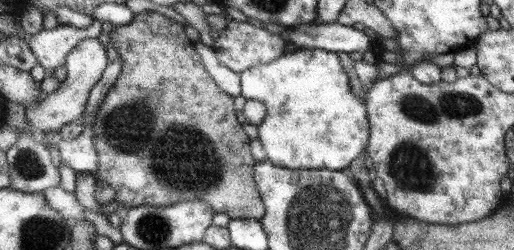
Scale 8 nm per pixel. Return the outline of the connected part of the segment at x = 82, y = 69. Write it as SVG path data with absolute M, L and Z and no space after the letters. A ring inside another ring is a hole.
M98 38L82 40L66 57L67 75L58 89L51 94L45 95L39 101L39 104L33 106L33 108L26 108L25 121L28 126L32 127L33 130L42 130L47 133L48 131L58 131L67 123L81 121L91 90L102 78L108 65L106 48L104 48Z

